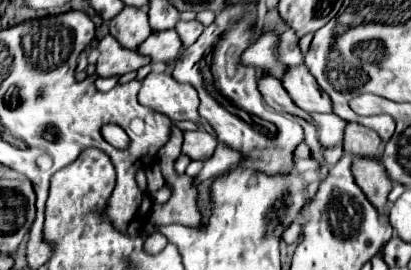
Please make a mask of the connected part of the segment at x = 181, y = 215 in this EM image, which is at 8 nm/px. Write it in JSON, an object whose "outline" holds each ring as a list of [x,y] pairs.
{"outline":[[[171,126],[169,142],[157,152],[157,162],[161,166],[166,184],[173,188],[171,198],[165,204],[153,204],[149,212],[149,220],[153,224],[183,224],[183,226],[203,226],[201,212],[197,206],[197,186],[191,177],[177,174],[173,170],[173,162],[179,156],[179,144],[183,140],[183,132],[177,126]]]}

